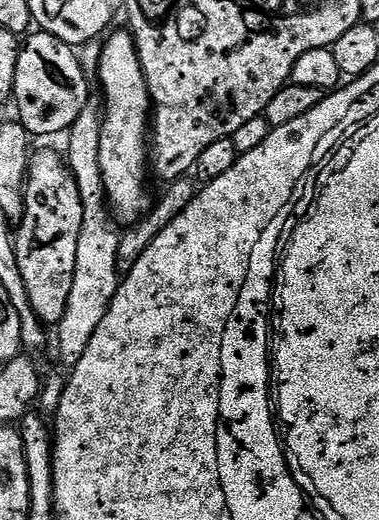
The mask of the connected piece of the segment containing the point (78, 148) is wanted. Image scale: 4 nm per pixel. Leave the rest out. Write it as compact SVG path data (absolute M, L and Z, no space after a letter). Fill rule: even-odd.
M89 104L83 109L81 116L77 116L77 120L66 135L68 138L65 161L71 168L71 175L75 178L77 192L81 192L83 205L83 223L81 240L77 240L77 268L73 276L73 292L69 292L69 308L65 308L65 316L61 316L61 320L57 323L59 358L67 368L74 368L77 360L85 356L85 348L89 348L89 340L93 340L93 332L97 332L97 324L105 320L105 312L121 281L119 264L121 230L109 209L105 184L101 176L100 125L100 107Z

